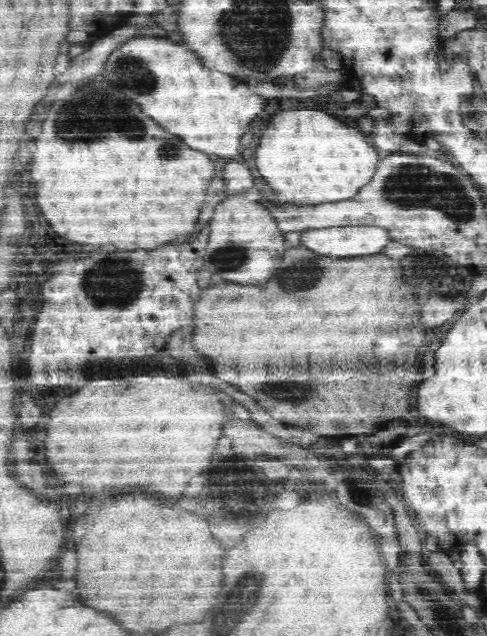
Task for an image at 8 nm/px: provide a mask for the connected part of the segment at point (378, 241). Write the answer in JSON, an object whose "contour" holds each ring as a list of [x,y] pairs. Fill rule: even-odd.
{"contour":[[[348,225],[348,227],[310,227],[302,232],[302,243],[322,255],[350,257],[382,251],[393,241],[391,233],[378,225]]]}

